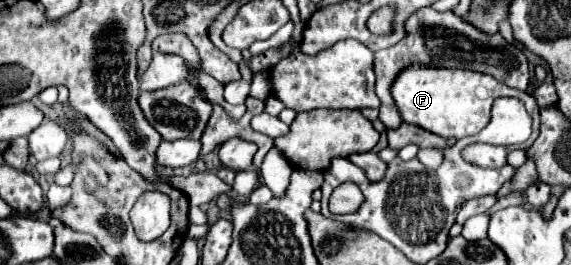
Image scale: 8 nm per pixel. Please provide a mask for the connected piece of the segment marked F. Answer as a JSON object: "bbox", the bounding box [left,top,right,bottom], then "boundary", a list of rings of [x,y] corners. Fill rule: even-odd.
{"bbox":[391,65,539,149],"boundary":[[[411,65],[399,73],[399,77],[395,79],[395,83],[391,87],[391,93],[393,93],[393,99],[399,107],[399,113],[405,123],[419,125],[419,127],[423,127],[435,135],[441,135],[445,139],[447,137],[463,139],[463,137],[479,133],[489,123],[489,113],[491,113],[493,101],[497,97],[511,95],[511,97],[521,99],[527,105],[529,115],[533,117],[533,135],[525,143],[511,147],[511,149],[529,149],[539,135],[539,107],[537,107],[533,95],[529,95],[525,91],[517,91],[513,87],[507,87],[505,83],[501,83],[485,73],[467,71],[467,69]]]}

